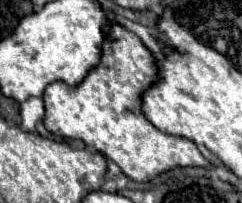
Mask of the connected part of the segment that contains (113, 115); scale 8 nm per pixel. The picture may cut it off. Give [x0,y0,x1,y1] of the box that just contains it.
[42,24,212,182]

